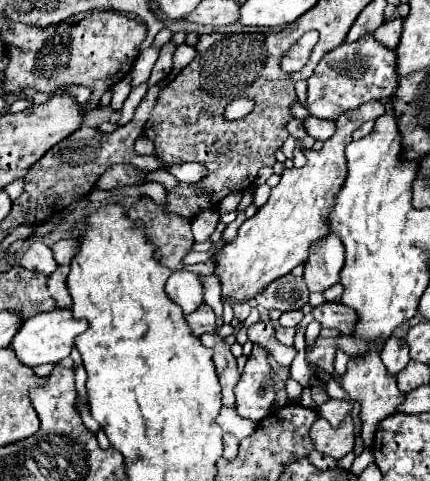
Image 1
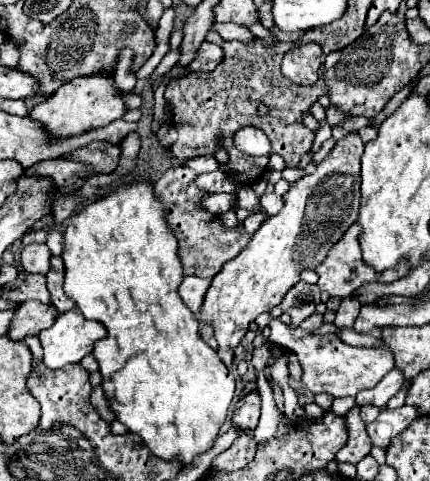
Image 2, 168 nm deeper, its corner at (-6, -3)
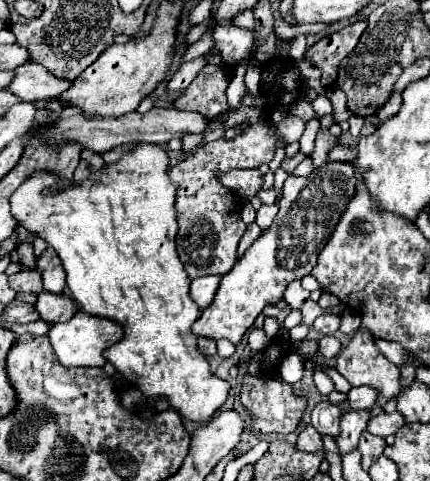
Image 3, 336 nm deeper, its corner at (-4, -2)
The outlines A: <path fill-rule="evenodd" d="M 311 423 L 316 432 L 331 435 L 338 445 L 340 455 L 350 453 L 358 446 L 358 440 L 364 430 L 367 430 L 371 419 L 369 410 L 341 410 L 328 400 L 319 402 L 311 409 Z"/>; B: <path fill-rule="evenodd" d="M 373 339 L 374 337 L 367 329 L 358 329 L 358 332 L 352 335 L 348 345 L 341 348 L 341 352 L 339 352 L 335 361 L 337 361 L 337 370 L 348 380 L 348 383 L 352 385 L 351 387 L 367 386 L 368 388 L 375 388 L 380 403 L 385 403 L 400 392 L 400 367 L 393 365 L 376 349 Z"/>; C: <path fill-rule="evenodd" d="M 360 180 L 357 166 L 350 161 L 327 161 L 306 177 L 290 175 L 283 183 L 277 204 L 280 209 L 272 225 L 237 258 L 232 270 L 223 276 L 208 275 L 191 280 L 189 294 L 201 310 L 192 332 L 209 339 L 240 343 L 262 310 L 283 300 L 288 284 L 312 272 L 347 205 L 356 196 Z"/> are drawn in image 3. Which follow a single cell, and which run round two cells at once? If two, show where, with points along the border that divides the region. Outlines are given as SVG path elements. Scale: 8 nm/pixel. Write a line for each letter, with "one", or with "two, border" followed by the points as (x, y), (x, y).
A: two, border (343, 410), (338, 423), (339, 432), (333, 437)
B: one
C: two, border (221, 276), (211, 302), (201, 310)

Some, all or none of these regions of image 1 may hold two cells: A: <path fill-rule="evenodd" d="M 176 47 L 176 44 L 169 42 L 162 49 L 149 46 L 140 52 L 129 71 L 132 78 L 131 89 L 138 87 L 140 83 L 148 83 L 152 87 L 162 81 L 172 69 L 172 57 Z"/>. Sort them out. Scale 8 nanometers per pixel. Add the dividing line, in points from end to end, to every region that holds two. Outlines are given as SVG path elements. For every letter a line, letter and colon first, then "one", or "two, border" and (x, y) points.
A: two, border (159, 50), (152, 66), (147, 82)

